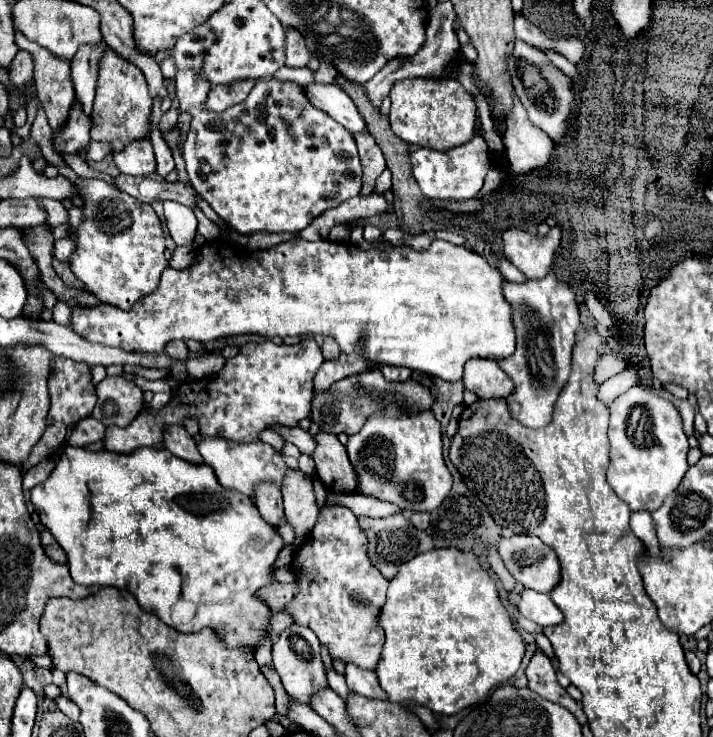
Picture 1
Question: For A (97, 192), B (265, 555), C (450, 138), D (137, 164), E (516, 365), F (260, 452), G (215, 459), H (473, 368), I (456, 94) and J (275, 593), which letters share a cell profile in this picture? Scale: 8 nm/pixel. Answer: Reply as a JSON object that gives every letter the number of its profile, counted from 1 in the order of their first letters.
{"A":1,"B":2,"C":3,"D":4,"E":5,"F":6,"G":6,"H":7,"I":3,"J":8}

